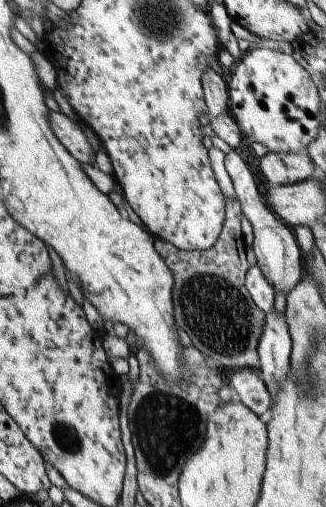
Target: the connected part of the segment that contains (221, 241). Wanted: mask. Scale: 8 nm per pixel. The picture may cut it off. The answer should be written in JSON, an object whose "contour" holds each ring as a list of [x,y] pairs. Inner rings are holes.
{"contour":[[[236,197],[225,199],[224,225],[211,249],[203,251],[185,251],[177,249],[175,245],[154,237],[155,251],[171,269],[174,278],[173,300],[175,305],[175,320],[177,326],[181,327],[193,341],[195,348],[207,358],[211,358],[221,367],[233,370],[259,368],[258,344],[265,327],[265,313],[257,308],[253,299],[249,297],[249,291],[245,289],[245,275],[250,269],[246,259],[246,244],[243,241],[241,231],[241,220],[243,213]]]}

